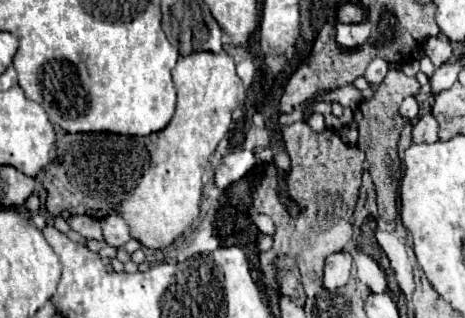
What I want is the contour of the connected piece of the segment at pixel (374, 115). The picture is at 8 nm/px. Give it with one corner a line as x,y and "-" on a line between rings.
392,69
392,71
388,71
386,79
376,87
374,97
364,101
362,107
358,109
362,113
362,123
360,123
362,127
358,127
358,131
360,131
358,147
366,153
366,161
370,163
368,171
372,175
372,181
376,187
378,209
380,209
380,217
384,221
392,221
398,215
396,195
398,195
398,185
402,179
402,167
400,167
400,158
396,153
396,143
407,123
407,119
400,115
399,107
402,105
404,97
412,95
418,89
420,89
420,83
416,81
416,77
408,77
400,69

